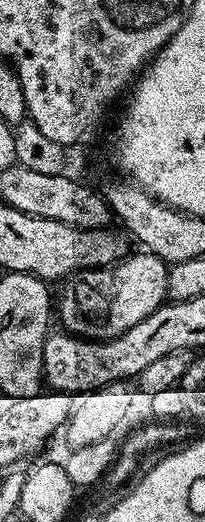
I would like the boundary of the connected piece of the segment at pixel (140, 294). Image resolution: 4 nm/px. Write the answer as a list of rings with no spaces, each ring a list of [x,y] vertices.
[[[150,254],[143,256],[128,255],[117,264],[105,268],[92,268],[86,272],[72,275],[70,279],[62,285],[63,293],[57,296],[57,320],[70,335],[77,336],[85,340],[112,340],[125,330],[137,326],[149,314],[153,314],[167,300],[167,270],[169,265],[161,258]]]

